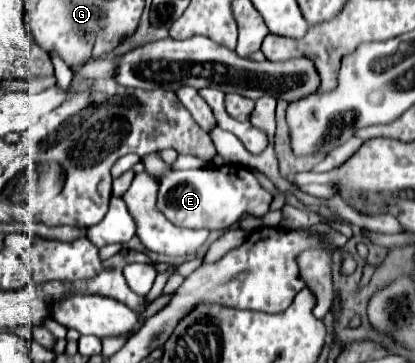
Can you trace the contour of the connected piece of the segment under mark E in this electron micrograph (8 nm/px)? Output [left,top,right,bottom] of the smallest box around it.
[142,158,274,230]

